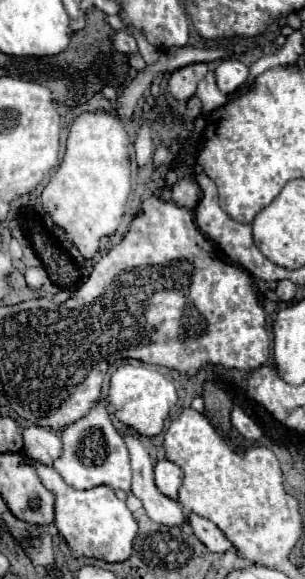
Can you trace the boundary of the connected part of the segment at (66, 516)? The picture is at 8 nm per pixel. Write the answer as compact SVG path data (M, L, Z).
M26 453L22 455L24 463L32 465L44 483L46 489L50 489L56 497L54 503L54 513L56 513L56 527L60 535L64 535L66 543L74 551L74 555L94 555L96 559L106 559L108 563L114 561L126 561L132 551L132 541L138 533L136 519L132 517L130 509L126 507L124 501L120 501L114 493L112 487L108 485L98 485L88 491L78 491L64 483L64 479L54 471L54 467L40 465L38 461L30 459Z

